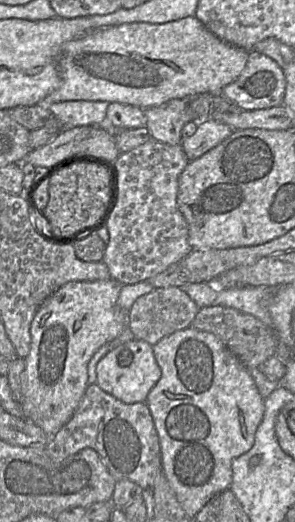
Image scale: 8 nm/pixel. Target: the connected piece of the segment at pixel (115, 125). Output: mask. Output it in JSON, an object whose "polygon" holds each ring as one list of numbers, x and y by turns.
{"polygon":[[117,102,110,103,106,112,107,122,101,122,99,125,89,125,98,126,104,128,108,133,115,135,118,131,125,129,136,129,139,127,146,126,146,116,145,110,128,104,121,104]]}

